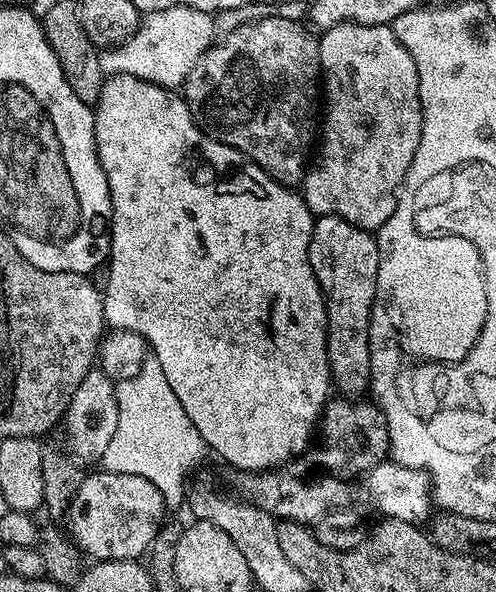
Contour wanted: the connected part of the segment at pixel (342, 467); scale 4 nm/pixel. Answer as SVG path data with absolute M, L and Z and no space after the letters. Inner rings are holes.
M336 395L324 404L324 413L320 416L318 426L318 441L320 446L316 449L315 464L325 473L333 473L336 477L345 479L363 478L378 463L389 460L390 434L387 430L384 410L372 399L353 399L348 395Z

